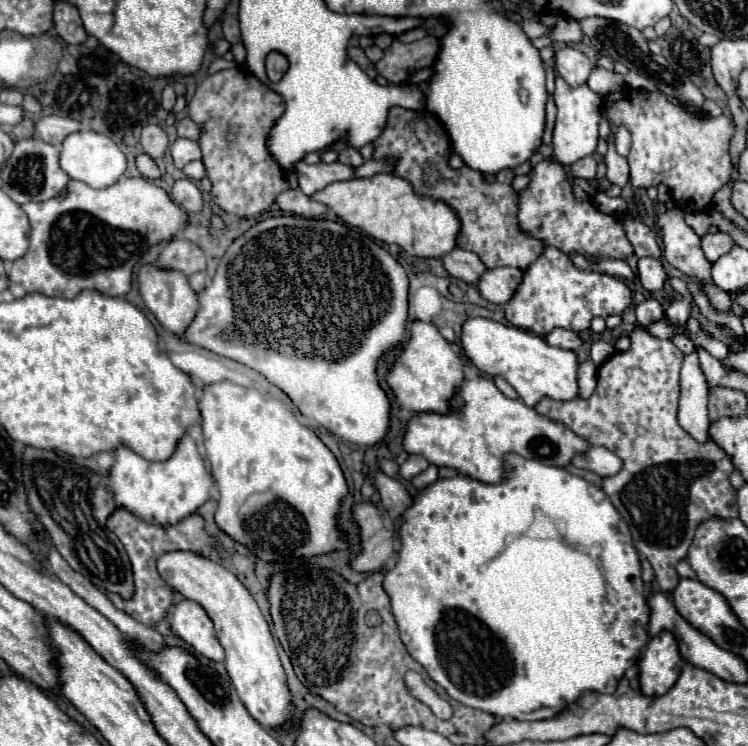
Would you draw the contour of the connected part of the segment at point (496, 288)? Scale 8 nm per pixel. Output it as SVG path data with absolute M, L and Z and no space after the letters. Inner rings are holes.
M490 268L486 274L482 274L476 288L486 300L494 304L506 304L522 282L522 274L524 272L520 268Z

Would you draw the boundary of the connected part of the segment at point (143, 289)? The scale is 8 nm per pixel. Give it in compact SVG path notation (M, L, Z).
M148 264L140 268L138 280L140 280L140 294L146 308L158 318L158 322L168 332L182 336L200 308L196 292L188 284L188 278L184 274L174 274L174 270L154 270L154 264Z

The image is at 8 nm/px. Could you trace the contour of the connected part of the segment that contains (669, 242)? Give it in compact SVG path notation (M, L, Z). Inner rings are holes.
M672 208L672 210L666 210L664 214L658 216L658 226L660 226L660 234L662 234L662 242L664 242L664 258L674 266L678 268L680 272L688 274L688 276L694 276L694 278L700 278L702 280L702 288L704 292L708 294L712 306L720 308L720 310L728 310L732 306L730 302L730 296L726 292L722 292L718 286L712 284L712 278L710 278L710 268L712 264L704 258L704 252L700 248L700 236L684 222L682 218L682 212L678 208Z

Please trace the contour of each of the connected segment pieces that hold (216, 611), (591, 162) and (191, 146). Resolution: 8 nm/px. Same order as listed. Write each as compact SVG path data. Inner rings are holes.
M166 552L158 558L156 566L160 576L174 592L198 602L206 610L214 624L216 638L226 652L226 672L252 718L270 730L280 730L292 716L292 698L268 622L246 586L220 562L196 552Z
M586 156L582 160L578 160L576 164L570 166L570 172L574 178L586 178L586 180L592 180L596 176L596 168L598 168L598 162L594 156Z
M178 138L178 140L172 144L170 154L172 154L172 160L174 160L174 166L176 166L176 168L184 168L188 162L200 160L200 156L202 156L198 142L188 140L188 138Z

